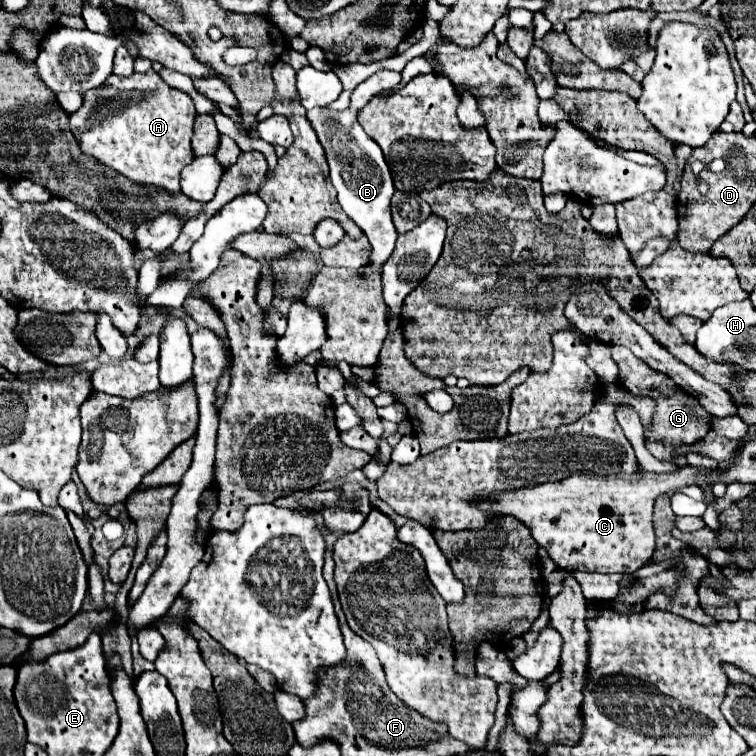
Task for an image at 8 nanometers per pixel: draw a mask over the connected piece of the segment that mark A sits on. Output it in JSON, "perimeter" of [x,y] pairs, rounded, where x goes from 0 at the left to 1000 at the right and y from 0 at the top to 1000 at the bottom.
{"perimeter":[[[177,95],[169,103],[148,98],[138,114],[111,124],[108,140],[93,151],[93,175],[111,204],[151,222],[172,241],[235,254],[238,228],[257,212],[251,190],[257,156],[254,130],[235,116],[225,116],[209,95]]]}

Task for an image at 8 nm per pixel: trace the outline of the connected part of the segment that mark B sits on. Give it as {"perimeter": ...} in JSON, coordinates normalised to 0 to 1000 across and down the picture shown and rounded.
{"perimeter":[[[503,93],[468,116],[463,140],[458,146],[452,146],[452,148],[444,148],[437,143],[407,146],[407,161],[413,164],[415,175],[421,177],[421,185],[434,209],[437,235],[447,254],[447,267],[455,275],[455,280],[487,312],[487,317],[492,323],[489,349],[495,354],[503,354],[513,344],[513,339],[521,331],[524,315],[526,315],[524,302],[519,296],[519,280],[516,280],[516,265],[519,265],[519,257],[524,254],[524,249],[521,249],[516,222],[508,212],[508,204],[505,204],[503,193],[492,183],[487,183],[487,177],[481,177],[481,169],[474,161],[474,148],[489,135],[492,127],[526,114],[529,106],[532,106],[529,95]]]}

